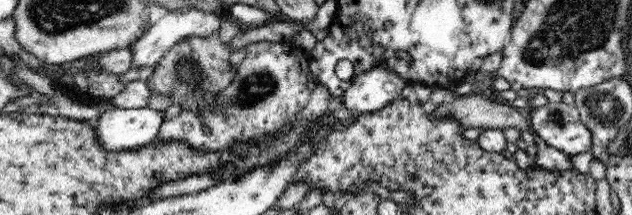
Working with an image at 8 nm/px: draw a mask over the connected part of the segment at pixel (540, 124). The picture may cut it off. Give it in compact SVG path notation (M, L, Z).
M548 103L527 113L534 135L570 156L592 152L592 132L580 121L577 107Z

